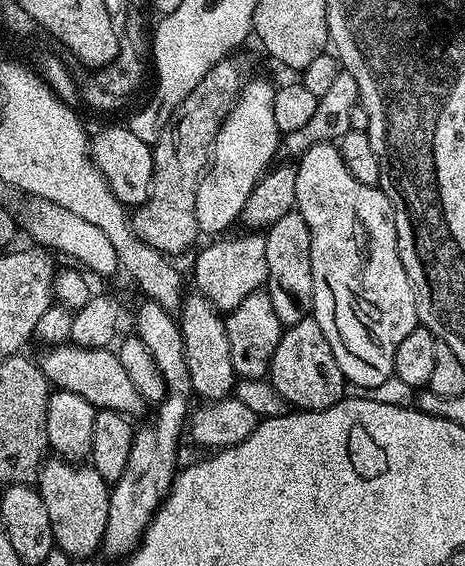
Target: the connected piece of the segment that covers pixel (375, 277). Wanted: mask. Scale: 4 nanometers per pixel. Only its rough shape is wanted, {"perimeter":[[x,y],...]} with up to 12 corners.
{"perimeter":[[334,143],[297,160],[316,322],[348,385],[417,326],[395,211]]}

